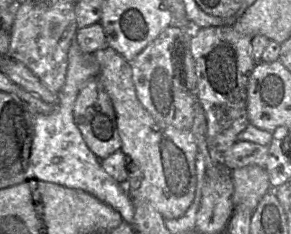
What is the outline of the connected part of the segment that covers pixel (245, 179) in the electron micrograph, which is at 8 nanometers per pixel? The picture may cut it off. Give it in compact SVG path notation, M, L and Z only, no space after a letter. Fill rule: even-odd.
M259 166L238 168L230 175L234 187L234 207L246 207L253 212L262 197L272 190L265 169Z

